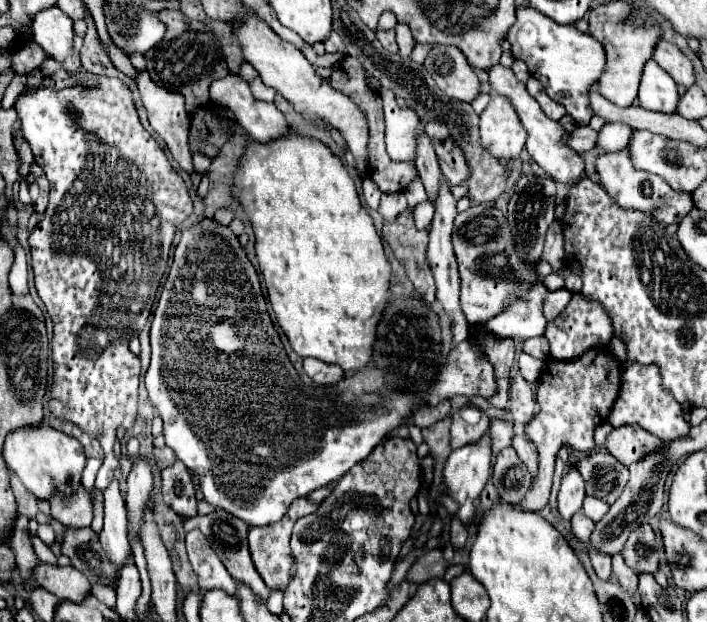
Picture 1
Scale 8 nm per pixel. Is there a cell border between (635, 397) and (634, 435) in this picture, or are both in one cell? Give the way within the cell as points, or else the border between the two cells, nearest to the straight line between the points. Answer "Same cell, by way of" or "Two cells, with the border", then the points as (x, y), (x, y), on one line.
Two cells, with the border (613, 428), (638, 425), (663, 441)

